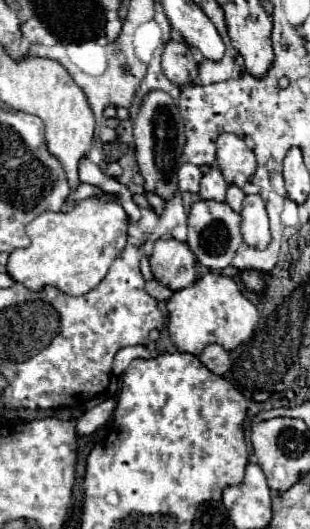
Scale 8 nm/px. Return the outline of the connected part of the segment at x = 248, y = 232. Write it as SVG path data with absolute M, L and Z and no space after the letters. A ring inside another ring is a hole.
M245 195L241 209L241 233L247 245L255 249L265 249L271 241L269 217L265 203L259 195Z

